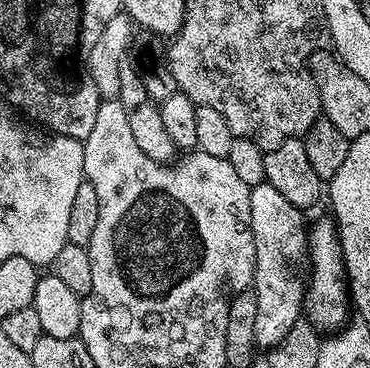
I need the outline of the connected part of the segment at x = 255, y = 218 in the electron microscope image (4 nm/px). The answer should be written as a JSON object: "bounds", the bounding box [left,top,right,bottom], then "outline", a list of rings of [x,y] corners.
{"bounds":[249,183,309,350],"outline":[[[266,183],[251,186],[249,195],[249,219],[253,227],[255,244],[255,280],[257,295],[257,319],[253,323],[253,335],[260,350],[274,349],[289,327],[301,319],[303,296],[307,293],[309,258],[307,255],[307,231],[304,210],[293,207],[289,199],[282,197],[272,185]]]}

